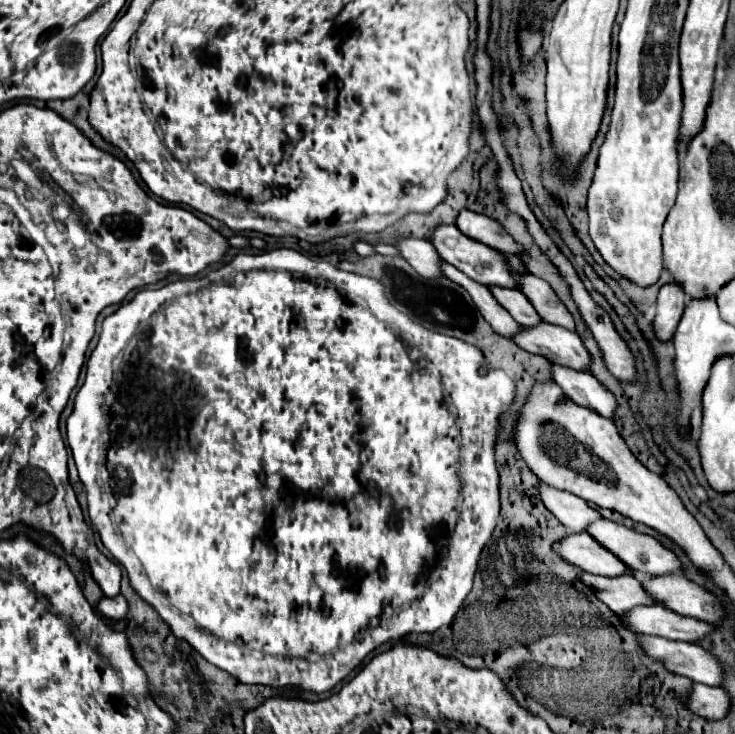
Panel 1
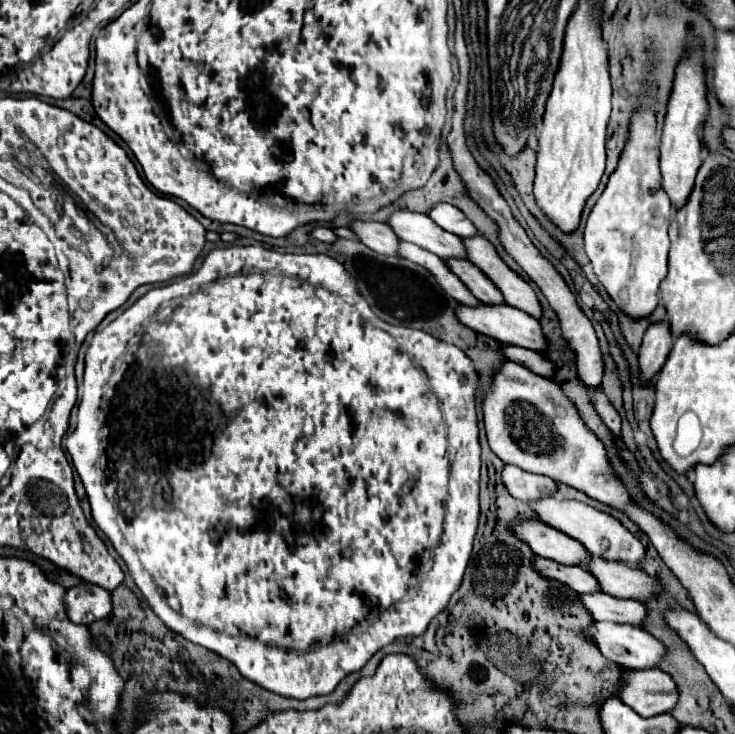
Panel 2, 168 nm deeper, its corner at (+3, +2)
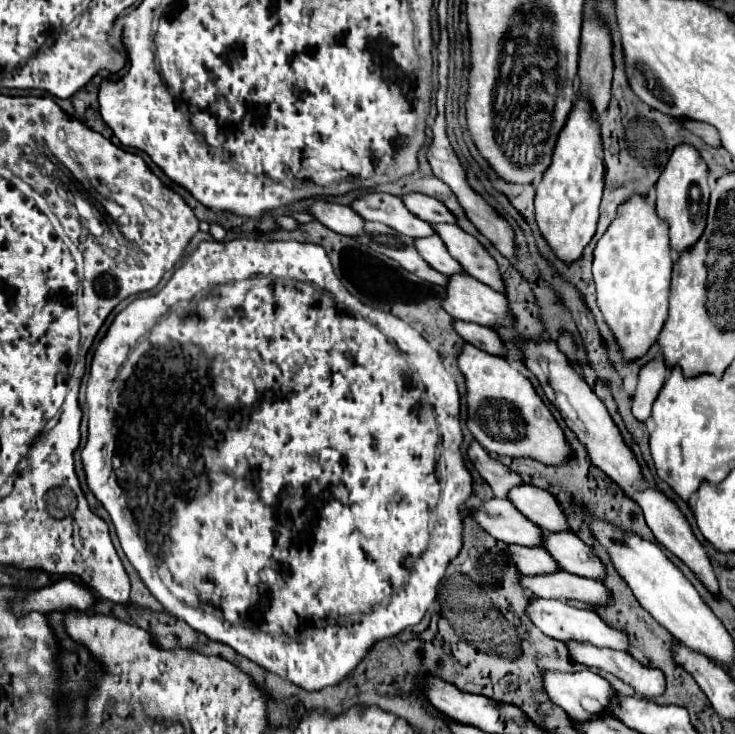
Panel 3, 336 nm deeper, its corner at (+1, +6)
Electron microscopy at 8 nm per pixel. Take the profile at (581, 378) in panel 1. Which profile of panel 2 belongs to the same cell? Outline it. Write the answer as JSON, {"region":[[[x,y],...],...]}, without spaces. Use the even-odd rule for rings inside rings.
{"region":[[[501,345],[501,355],[507,361],[519,363],[523,367],[527,367],[529,371],[537,373],[537,375],[545,375],[545,377],[553,377],[555,369],[553,363],[547,361],[545,357],[541,357],[537,351],[525,349],[525,347],[517,347],[517,345]]]}

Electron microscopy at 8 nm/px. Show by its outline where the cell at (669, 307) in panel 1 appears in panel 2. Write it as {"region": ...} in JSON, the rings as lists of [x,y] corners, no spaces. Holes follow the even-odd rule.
{"region":[[[655,323],[647,329],[643,345],[639,349],[639,379],[641,385],[651,385],[661,367],[667,361],[667,355],[673,345],[673,333],[667,323]]]}

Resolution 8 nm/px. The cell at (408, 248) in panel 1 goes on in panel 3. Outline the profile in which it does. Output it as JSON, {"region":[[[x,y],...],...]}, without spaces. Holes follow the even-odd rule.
{"region":[[[315,201],[309,213],[315,215],[319,223],[333,229],[335,233],[341,233],[341,235],[347,235],[347,237],[363,235],[365,219],[359,217],[359,213],[355,213],[351,207],[327,203],[327,201]]]}

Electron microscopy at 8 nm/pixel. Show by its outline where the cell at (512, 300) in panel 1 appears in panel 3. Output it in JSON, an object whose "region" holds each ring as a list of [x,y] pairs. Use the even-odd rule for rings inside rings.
{"region":[[[437,235],[415,239],[415,247],[433,269],[437,269],[445,275],[463,273],[463,267],[459,265],[459,261],[455,261],[455,257],[451,257],[451,253],[447,253],[447,245],[443,245],[443,241],[439,241]]]}

